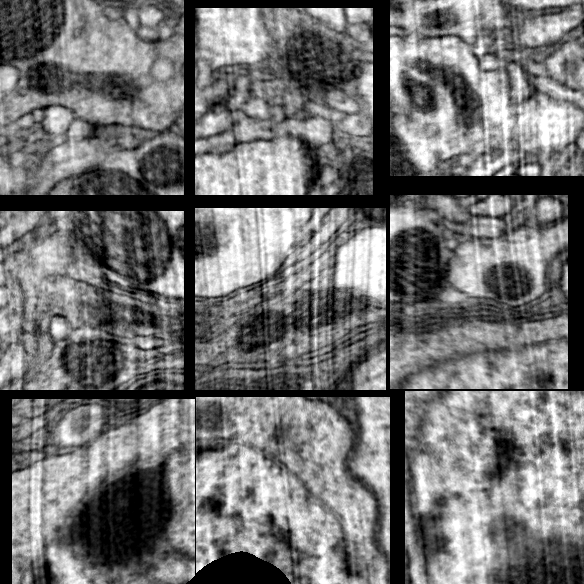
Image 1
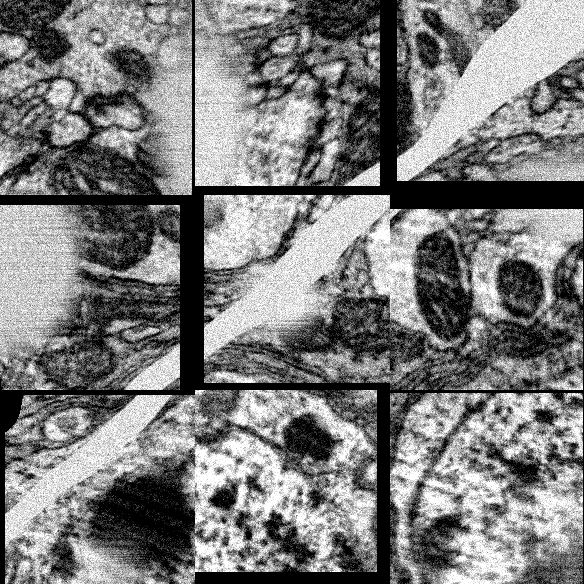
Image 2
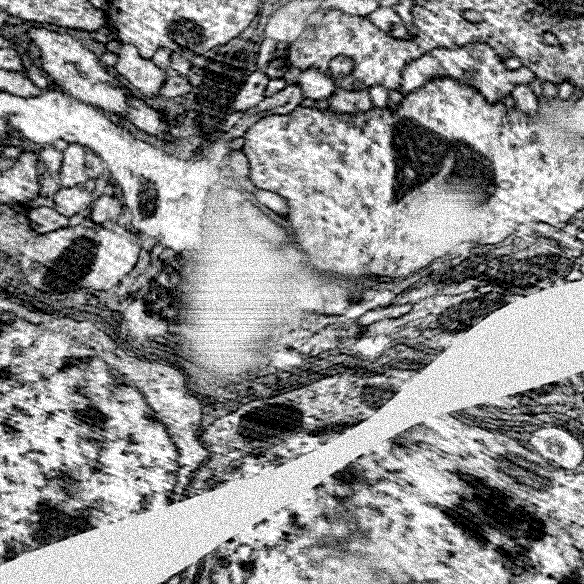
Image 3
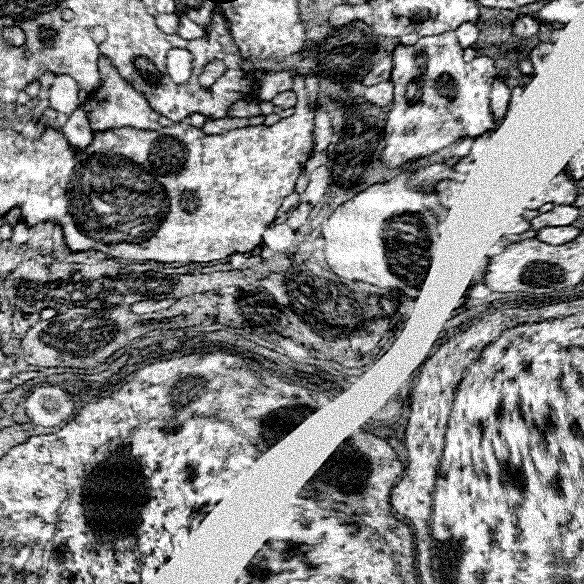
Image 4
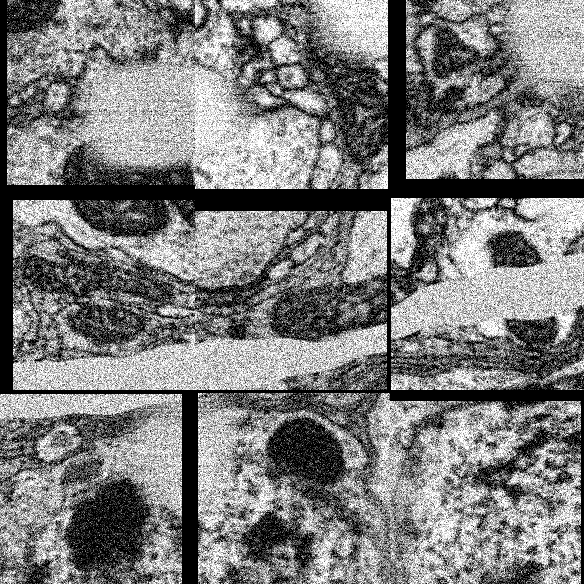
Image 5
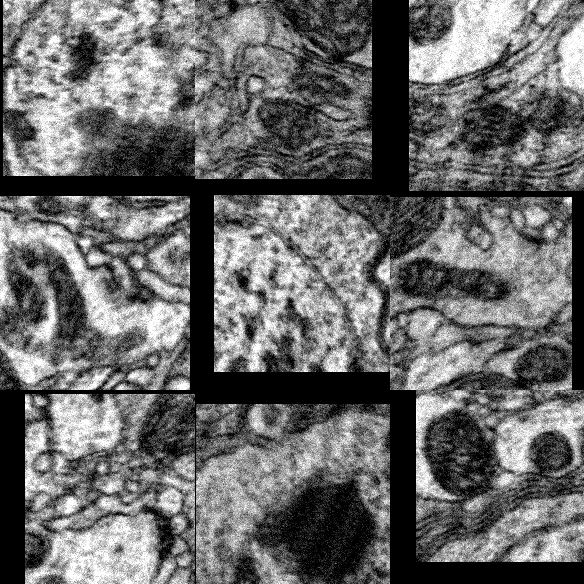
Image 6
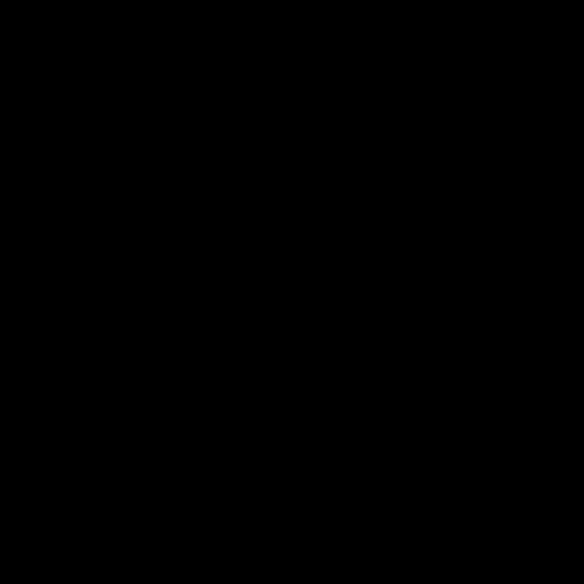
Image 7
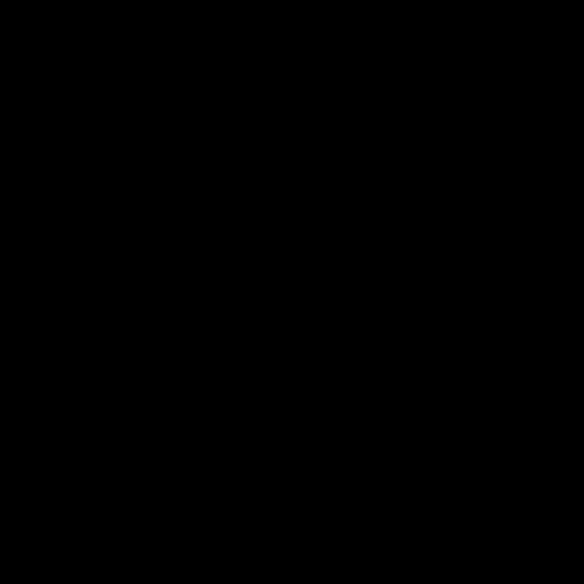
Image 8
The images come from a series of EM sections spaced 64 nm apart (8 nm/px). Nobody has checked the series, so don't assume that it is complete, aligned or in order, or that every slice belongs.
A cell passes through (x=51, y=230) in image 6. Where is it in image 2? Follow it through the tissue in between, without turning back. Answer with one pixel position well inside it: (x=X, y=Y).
(x=448, y=65)

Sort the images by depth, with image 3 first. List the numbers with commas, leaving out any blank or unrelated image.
3, 5, 4, 2, 1, 6

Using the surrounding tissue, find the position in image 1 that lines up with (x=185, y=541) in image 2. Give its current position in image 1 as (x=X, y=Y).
(x=163, y=532)

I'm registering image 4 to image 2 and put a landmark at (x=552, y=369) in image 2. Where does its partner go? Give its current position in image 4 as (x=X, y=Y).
(x=553, y=315)

